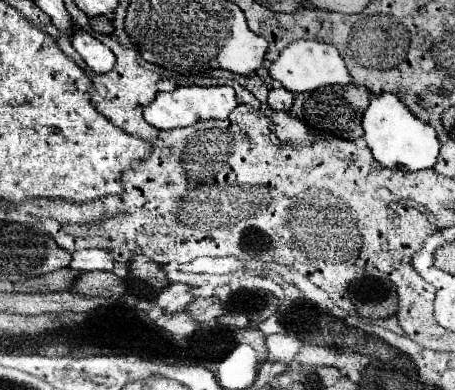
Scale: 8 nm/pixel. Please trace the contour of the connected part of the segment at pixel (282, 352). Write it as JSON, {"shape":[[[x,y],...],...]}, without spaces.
{"shape":[[[271,334],[267,336],[265,344],[267,344],[267,360],[281,364],[289,364],[303,346],[303,342],[295,334]]]}

